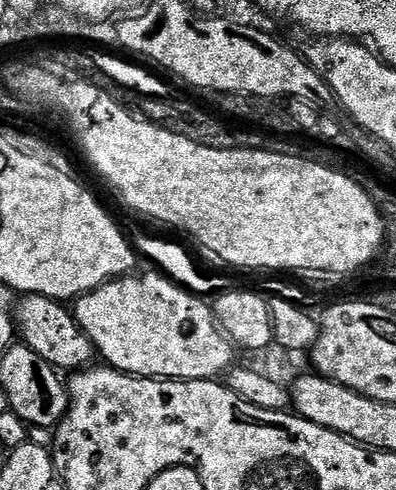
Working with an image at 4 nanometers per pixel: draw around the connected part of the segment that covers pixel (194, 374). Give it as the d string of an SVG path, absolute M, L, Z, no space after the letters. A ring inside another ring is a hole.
M130 273L122 275L120 279L111 279L101 287L96 287L86 295L81 296L75 303L75 318L80 327L85 330L89 340L93 342L96 354L101 355L108 366L114 367L117 371L124 371L127 375L143 375L146 379L211 379L216 380L224 376L234 366L233 351L234 344L225 338L220 327L217 326L217 319L213 315L213 308L202 296L176 284L164 274L137 275Z

